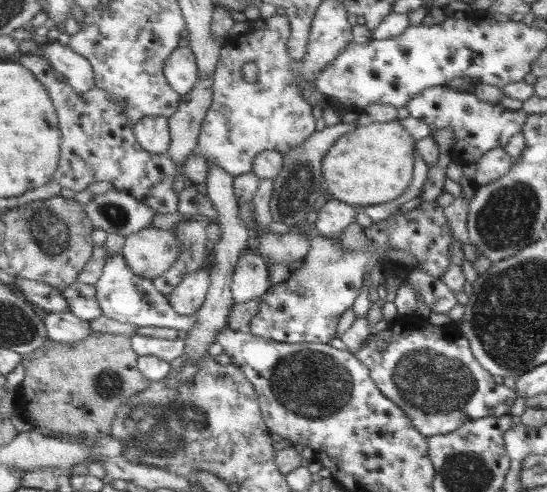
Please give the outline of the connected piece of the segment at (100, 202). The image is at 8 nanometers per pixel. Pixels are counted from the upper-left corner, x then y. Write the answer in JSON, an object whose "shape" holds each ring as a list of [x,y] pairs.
{"shape":[[[122,190],[94,195],[94,198],[83,206],[95,228],[104,230],[109,235],[117,233],[123,239],[151,226],[155,214],[158,213],[144,202],[139,202],[131,193]]]}

